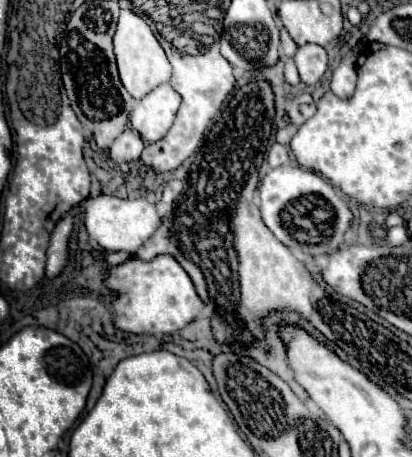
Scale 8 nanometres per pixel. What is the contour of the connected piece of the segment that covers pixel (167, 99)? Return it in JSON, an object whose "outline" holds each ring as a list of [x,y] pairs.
{"outline":[[[163,83],[149,91],[141,101],[137,101],[129,117],[131,127],[139,131],[145,141],[155,143],[163,139],[173,125],[179,105],[181,95],[169,83]]]}

